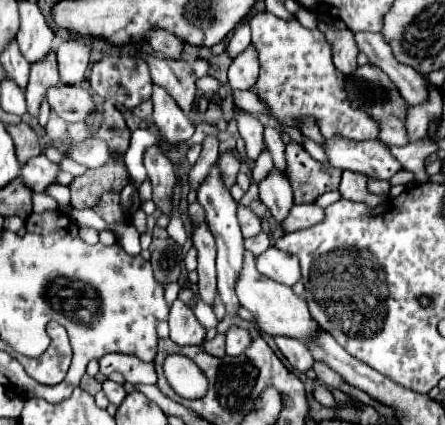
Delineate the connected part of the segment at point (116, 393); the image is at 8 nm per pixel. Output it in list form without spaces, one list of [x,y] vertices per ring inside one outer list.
[[[106,380],[106,382],[102,384],[102,390],[106,392],[108,400],[110,400],[112,404],[116,404],[116,406],[118,406],[118,404],[124,400],[124,396],[126,396],[124,386],[118,384],[118,382],[112,382],[112,380]]]

